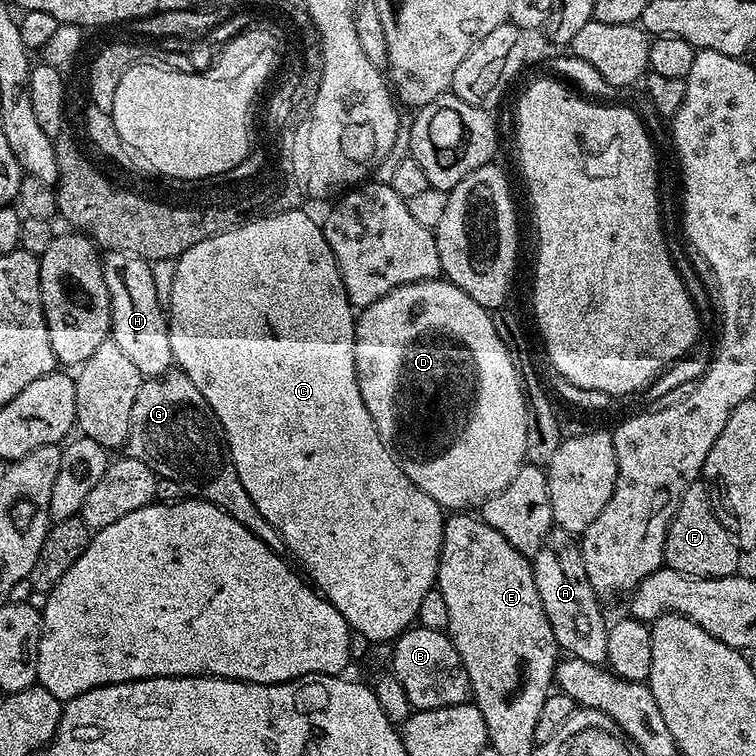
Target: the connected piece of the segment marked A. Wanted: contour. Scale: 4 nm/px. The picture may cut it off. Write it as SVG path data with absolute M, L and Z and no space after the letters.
M553 527L546 542L542 542L542 550L531 557L530 563L534 586L538 586L538 598L542 598L542 610L546 610L557 646L568 656L582 658L582 662L603 665L610 624L607 619L604 621L604 612L600 609L601 597L594 586L590 586L590 578L586 578L586 566L582 562L577 537Z

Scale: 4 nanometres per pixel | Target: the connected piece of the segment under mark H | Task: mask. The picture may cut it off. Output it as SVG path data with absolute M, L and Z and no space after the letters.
M108 250L102 256L106 290L110 290L112 331L110 339L138 366L141 377L163 376L173 371L174 361L170 350L168 316L165 305L158 302L158 290L154 290L152 265L143 256L132 252Z

